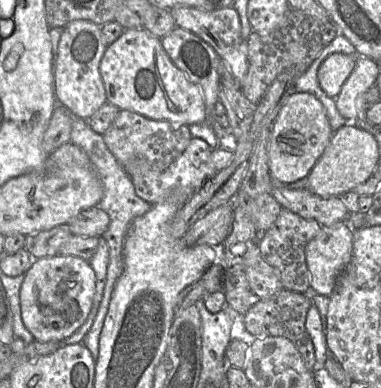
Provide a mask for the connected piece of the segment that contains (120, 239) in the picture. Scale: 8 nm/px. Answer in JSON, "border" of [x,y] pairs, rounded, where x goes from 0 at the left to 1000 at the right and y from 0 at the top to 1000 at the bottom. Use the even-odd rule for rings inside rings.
{"border":[[[189,296],[184,363],[210,379],[236,410],[270,485],[270,500],[255,534],[273,541],[289,562],[286,580],[265,606],[283,626],[286,678],[278,711],[278,732],[268,773],[247,830],[220,866],[215,884],[239,907],[241,923],[252,930],[260,915],[260,874],[273,838],[278,812],[289,789],[294,753],[302,732],[323,701],[323,634],[336,590],[346,572],[373,552],[383,549],[396,528],[357,503],[341,456],[281,381],[265,345],[252,343],[226,309]]]}

